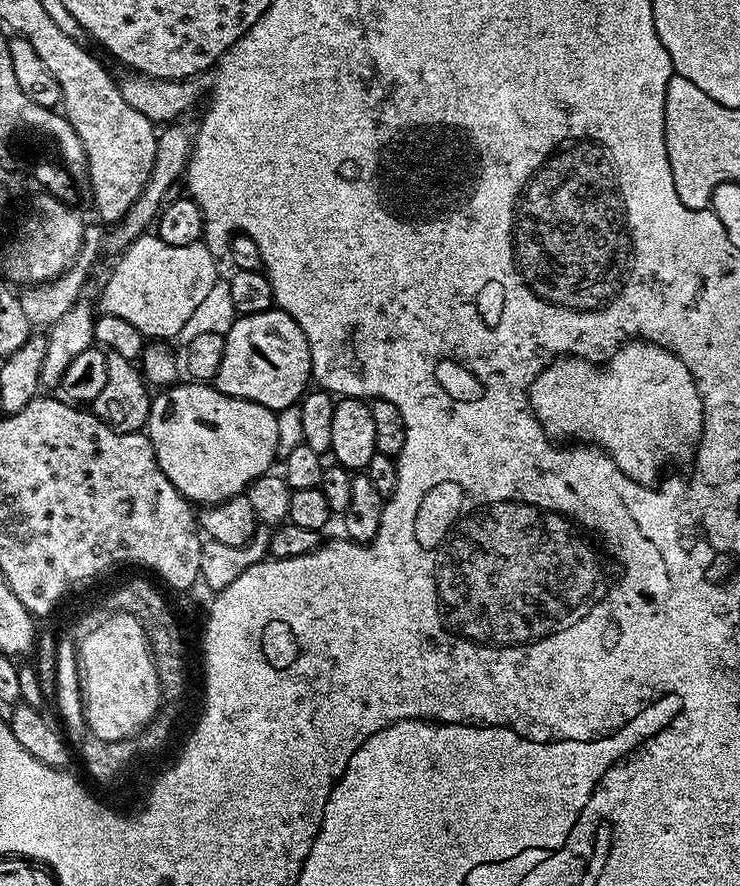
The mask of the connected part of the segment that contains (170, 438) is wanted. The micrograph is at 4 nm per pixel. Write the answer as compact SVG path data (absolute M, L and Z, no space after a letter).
M177 382L153 395L146 434L154 446L158 466L162 466L162 474L174 482L189 502L196 506L221 504L223 500L247 493L249 486L269 471L272 463L277 463L278 416L258 402L227 396L211 383L187 383Z

